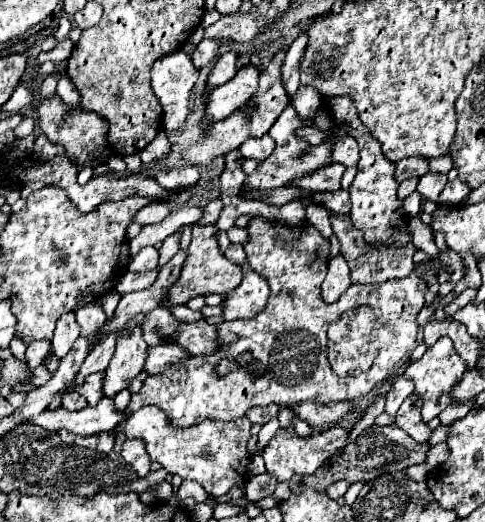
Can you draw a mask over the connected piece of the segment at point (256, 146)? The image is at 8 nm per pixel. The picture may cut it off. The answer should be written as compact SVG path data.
M265 134L261 138L247 138L247 142L243 142L243 146L239 150L243 152L245 158L255 158L261 162L273 154L271 150L275 150L275 140L269 134Z

